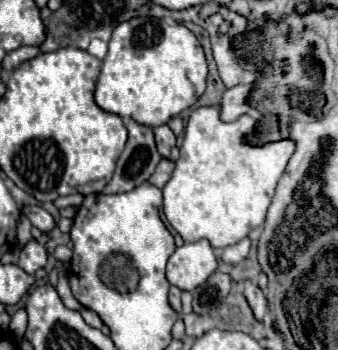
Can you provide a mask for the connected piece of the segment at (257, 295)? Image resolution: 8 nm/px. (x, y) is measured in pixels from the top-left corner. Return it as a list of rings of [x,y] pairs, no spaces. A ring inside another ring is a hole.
[[[245,280],[245,298],[247,298],[249,306],[253,308],[257,320],[263,320],[269,312],[269,302],[267,302],[265,294],[261,292],[261,288],[257,284],[253,284],[251,280]]]

